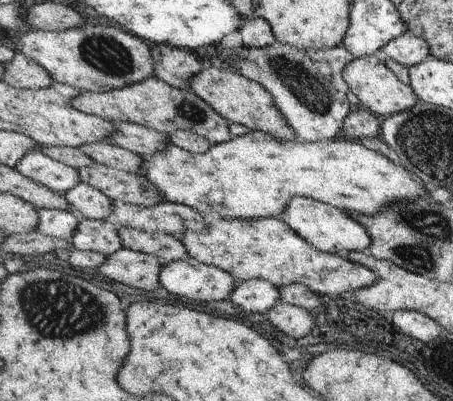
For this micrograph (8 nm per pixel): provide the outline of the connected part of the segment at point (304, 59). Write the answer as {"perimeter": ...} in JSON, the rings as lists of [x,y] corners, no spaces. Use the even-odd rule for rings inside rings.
{"perimeter":[[[278,40],[271,46],[265,48],[228,48],[216,49],[216,57],[224,63],[224,66],[230,67],[248,79],[261,83],[266,91],[273,96],[273,102],[281,110],[288,120],[290,127],[294,128],[297,135],[302,137],[306,142],[317,142],[322,140],[334,140],[334,137],[344,130],[345,119],[350,113],[350,102],[348,102],[349,84],[344,78],[345,67],[353,62],[355,58],[344,46],[336,46],[323,50],[315,49],[298,49],[291,45],[280,43]]]}

